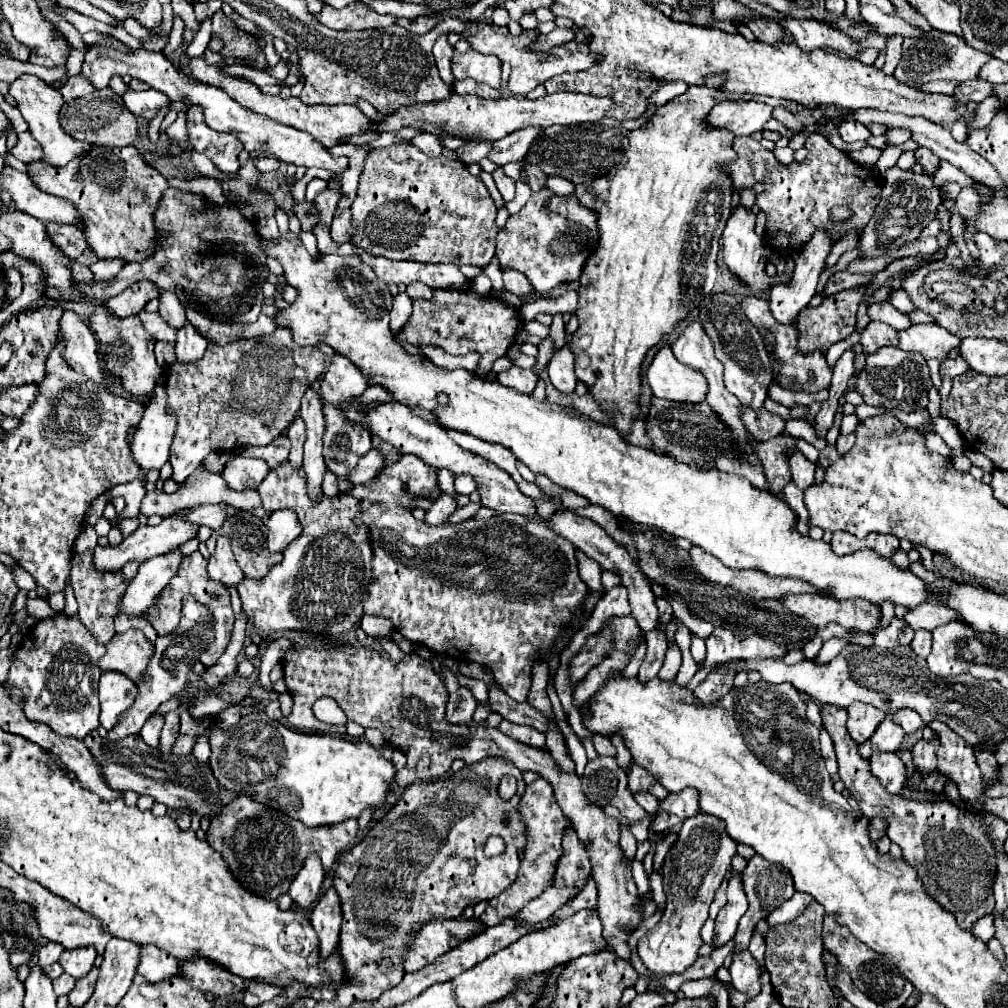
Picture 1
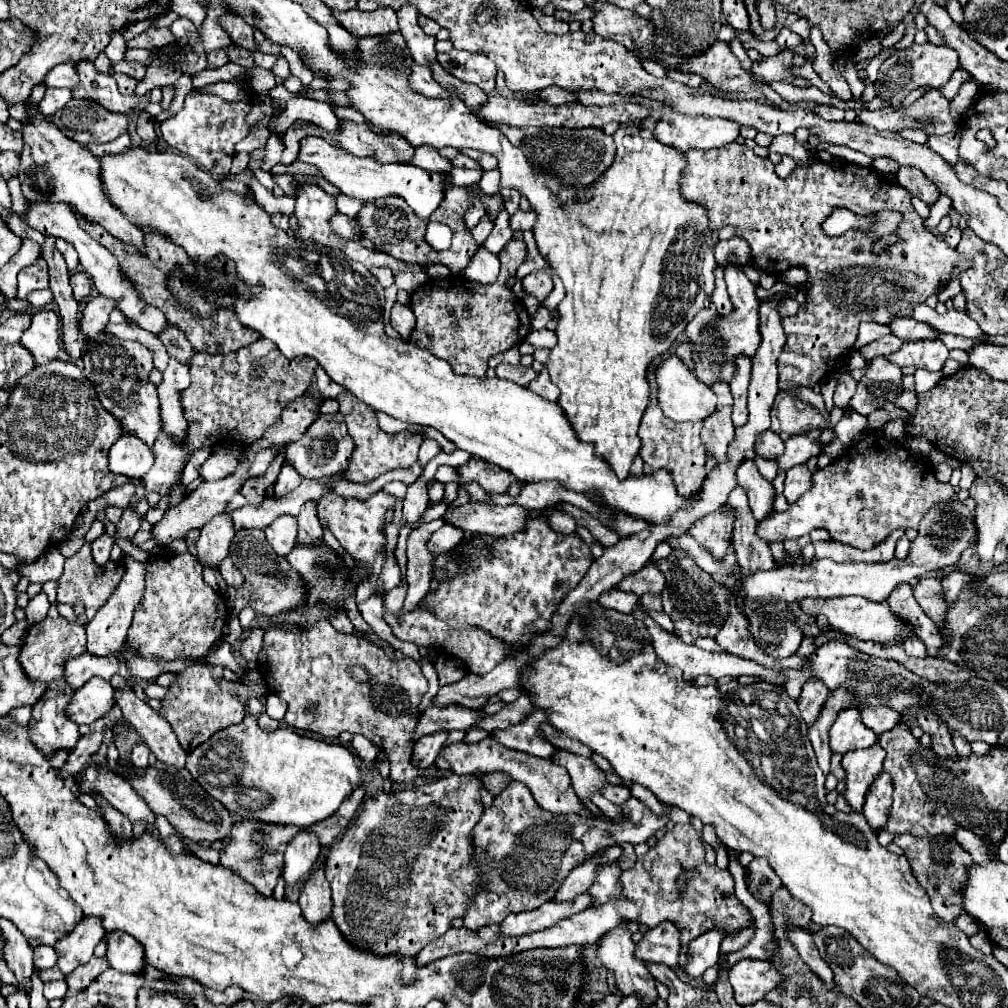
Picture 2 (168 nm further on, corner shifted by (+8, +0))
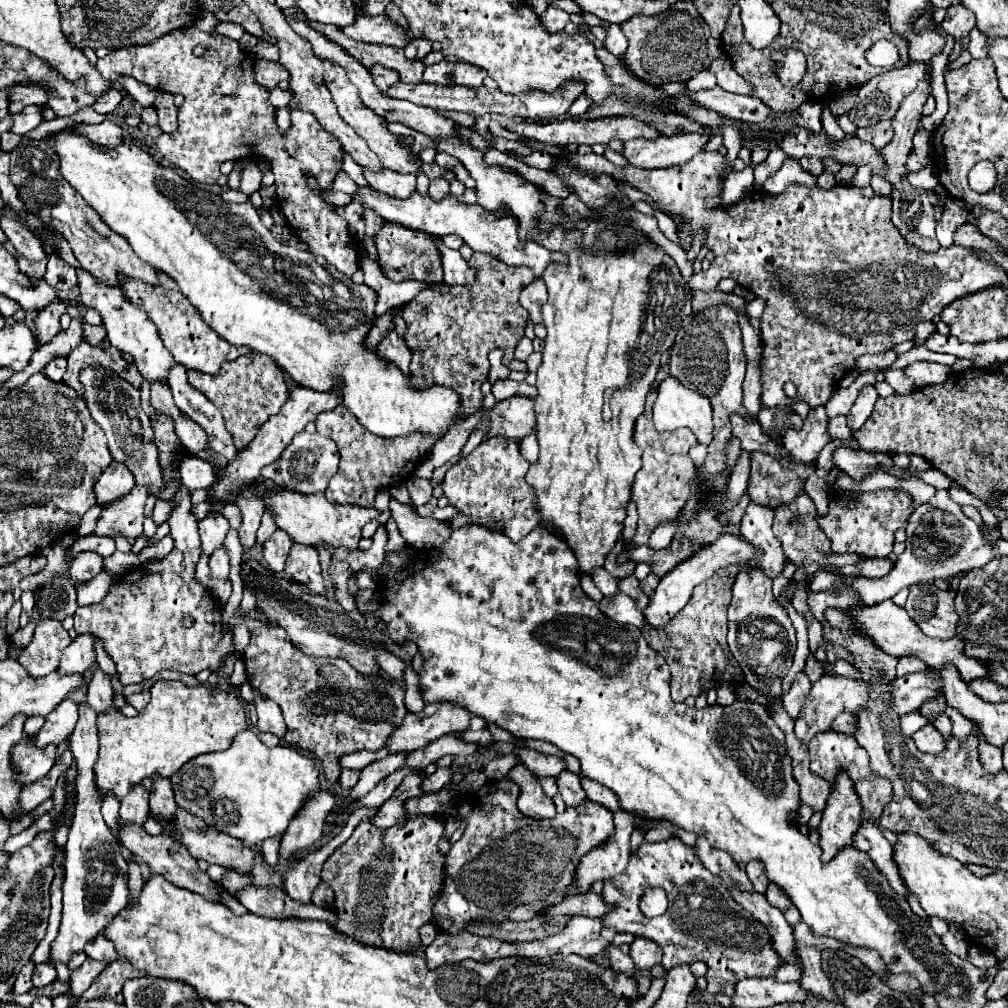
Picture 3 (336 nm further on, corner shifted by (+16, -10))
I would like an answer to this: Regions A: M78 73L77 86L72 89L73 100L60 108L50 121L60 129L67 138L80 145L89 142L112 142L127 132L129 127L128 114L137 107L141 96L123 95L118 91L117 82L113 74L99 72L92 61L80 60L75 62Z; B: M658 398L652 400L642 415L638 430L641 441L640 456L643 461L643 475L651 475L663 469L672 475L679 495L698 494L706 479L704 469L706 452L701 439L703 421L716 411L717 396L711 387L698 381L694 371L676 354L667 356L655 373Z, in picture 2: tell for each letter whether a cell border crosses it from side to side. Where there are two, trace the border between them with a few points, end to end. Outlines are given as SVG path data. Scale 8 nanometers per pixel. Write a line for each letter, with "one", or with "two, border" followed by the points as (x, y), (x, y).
A: two, border (73, 99), (85, 98), (99, 103), (109, 111), (125, 113), (127, 115)
B: two, border (658, 401), (662, 412), (674, 421), (702, 421)

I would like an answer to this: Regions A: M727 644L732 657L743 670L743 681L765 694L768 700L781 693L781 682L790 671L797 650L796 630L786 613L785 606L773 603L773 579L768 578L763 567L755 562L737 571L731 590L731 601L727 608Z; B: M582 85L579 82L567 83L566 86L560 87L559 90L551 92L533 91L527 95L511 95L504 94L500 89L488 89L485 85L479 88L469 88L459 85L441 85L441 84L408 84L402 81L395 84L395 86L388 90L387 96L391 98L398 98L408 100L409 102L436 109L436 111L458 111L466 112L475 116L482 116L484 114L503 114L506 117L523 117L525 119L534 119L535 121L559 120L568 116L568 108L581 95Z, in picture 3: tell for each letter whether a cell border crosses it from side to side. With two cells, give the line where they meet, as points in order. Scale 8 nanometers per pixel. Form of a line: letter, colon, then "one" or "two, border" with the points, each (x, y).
A: one
B: one

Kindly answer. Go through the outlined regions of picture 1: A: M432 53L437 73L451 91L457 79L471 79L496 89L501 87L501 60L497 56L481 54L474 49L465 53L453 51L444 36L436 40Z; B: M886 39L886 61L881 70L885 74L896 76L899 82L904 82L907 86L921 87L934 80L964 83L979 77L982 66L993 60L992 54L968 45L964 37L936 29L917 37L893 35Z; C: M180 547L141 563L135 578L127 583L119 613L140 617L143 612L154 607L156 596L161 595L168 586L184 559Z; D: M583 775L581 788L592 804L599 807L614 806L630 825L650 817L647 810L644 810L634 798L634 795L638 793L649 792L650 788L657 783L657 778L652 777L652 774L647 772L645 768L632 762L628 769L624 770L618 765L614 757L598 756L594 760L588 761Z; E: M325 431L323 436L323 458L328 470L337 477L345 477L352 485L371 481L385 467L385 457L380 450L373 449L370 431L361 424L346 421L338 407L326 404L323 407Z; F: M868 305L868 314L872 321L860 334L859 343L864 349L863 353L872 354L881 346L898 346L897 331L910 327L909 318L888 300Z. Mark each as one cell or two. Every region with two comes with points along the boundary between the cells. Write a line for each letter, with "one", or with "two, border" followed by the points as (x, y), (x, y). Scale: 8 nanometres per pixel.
A: two, border (453, 51), (450, 57), (451, 72), (456, 79)
B: two, border (903, 38), (901, 57), (893, 74)
C: one
D: two, border (626, 770), (627, 787), (633, 795)
E: two, border (372, 449), (357, 462), (344, 476)
F: two, border (872, 321), (877, 320), (888, 323), (897, 330)

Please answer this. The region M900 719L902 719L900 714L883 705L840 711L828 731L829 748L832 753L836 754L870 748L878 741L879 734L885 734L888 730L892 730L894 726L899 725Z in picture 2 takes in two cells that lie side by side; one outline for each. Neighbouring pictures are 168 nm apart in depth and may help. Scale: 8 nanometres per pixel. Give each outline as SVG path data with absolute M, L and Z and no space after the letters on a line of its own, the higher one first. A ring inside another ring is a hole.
M883 705L859 708L859 712L864 726L873 730L877 735L892 730L894 726L899 725L900 719L902 719L895 710Z
M859 709L840 711L838 717L828 731L829 748L832 753L867 749L878 741L878 735L864 726Z

